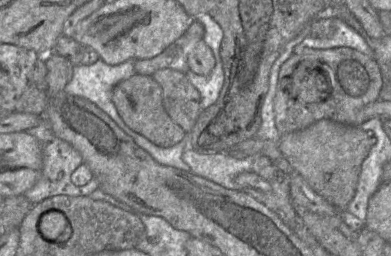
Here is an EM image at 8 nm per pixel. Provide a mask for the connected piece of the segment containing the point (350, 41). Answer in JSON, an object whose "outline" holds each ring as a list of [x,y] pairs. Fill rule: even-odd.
{"outline":[[[340,17],[333,18],[333,33],[326,38],[308,36],[294,48],[294,54],[301,54],[305,49],[332,49],[348,47],[363,54],[374,57],[373,49],[368,45],[365,37],[347,24]]]}

